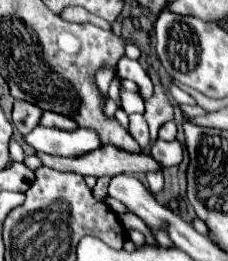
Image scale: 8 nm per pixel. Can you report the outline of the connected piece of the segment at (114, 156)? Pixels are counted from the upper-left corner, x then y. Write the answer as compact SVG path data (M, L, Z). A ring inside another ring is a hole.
M100 146L94 152L88 152L80 158L60 158L38 154L42 164L62 172L76 174L92 174L92 176L116 176L116 174L138 174L138 172L154 172L160 170L160 164L150 154L130 154L118 150L114 146Z

